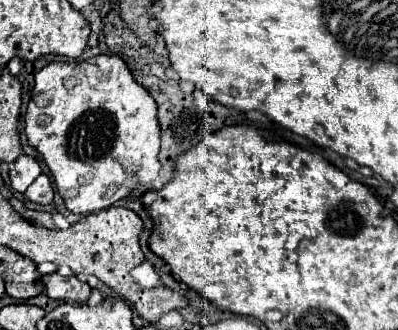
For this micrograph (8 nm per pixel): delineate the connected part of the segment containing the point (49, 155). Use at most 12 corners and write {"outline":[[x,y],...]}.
{"outline":[[119,56],[49,62],[25,134],[73,214],[159,176]]}

